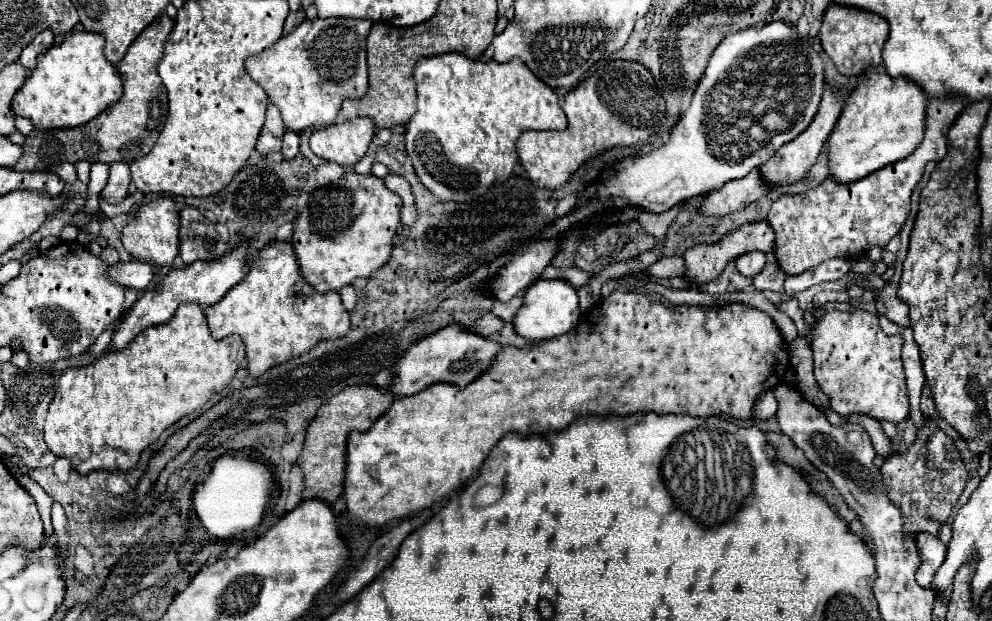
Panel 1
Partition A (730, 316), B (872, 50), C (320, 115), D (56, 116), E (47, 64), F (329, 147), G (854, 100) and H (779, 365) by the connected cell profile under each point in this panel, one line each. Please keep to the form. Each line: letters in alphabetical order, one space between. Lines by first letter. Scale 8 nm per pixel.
A H
B
C
D E
F
G

